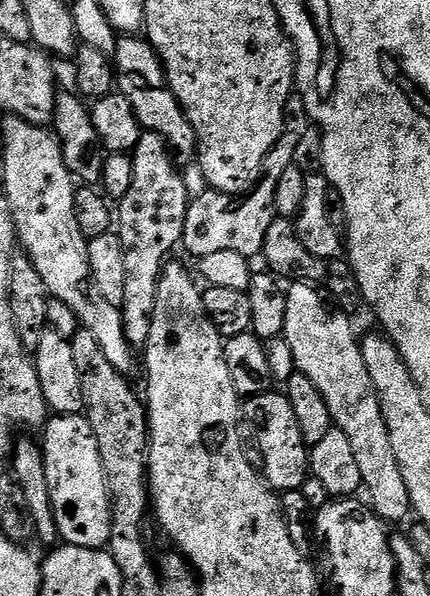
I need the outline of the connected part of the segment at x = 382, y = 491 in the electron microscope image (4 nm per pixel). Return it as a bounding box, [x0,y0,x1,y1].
[284,281,412,524]

